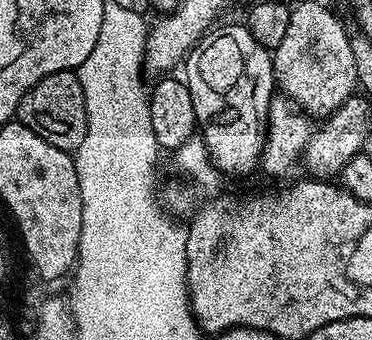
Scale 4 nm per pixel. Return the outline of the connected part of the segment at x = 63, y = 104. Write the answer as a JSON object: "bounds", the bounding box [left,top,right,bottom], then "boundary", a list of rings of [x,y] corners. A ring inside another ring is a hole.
{"bounds":[17,71,87,153],"boundary":[[[62,71],[37,81],[37,85],[33,85],[33,89],[29,89],[25,97],[21,97],[17,121],[33,129],[33,133],[49,141],[49,145],[57,145],[57,149],[68,153],[76,151],[81,141],[85,141],[87,128],[85,93],[81,93],[81,81],[78,74],[75,71]]]}

